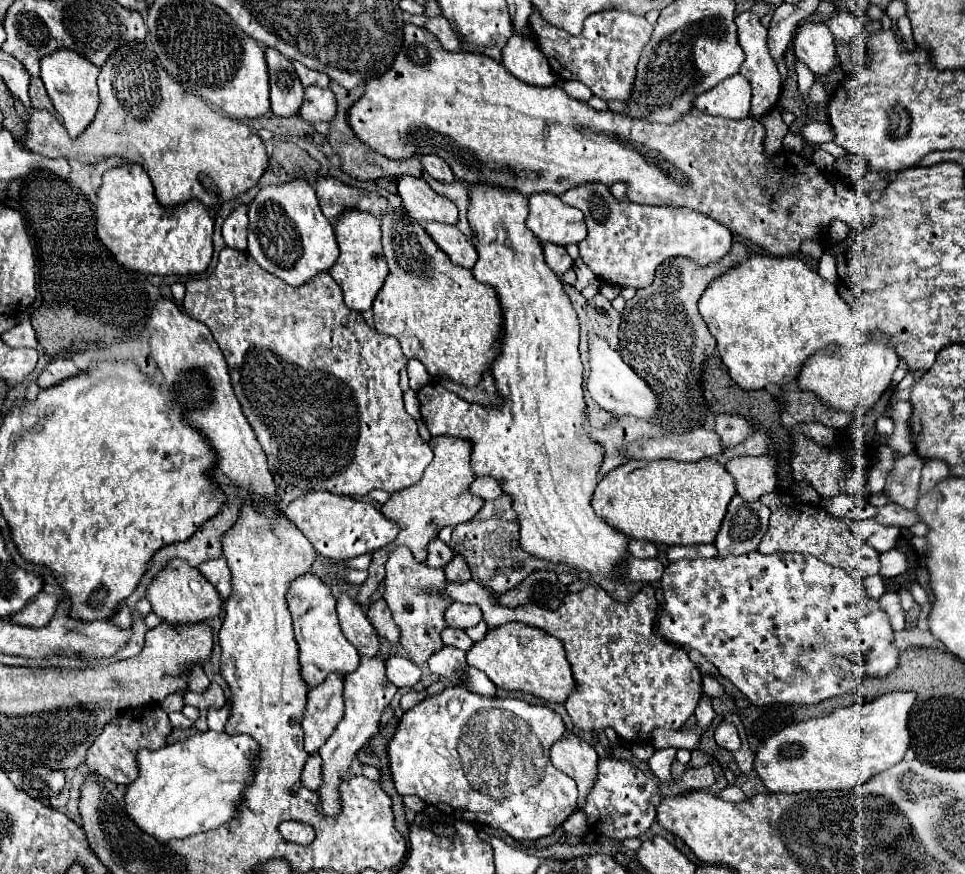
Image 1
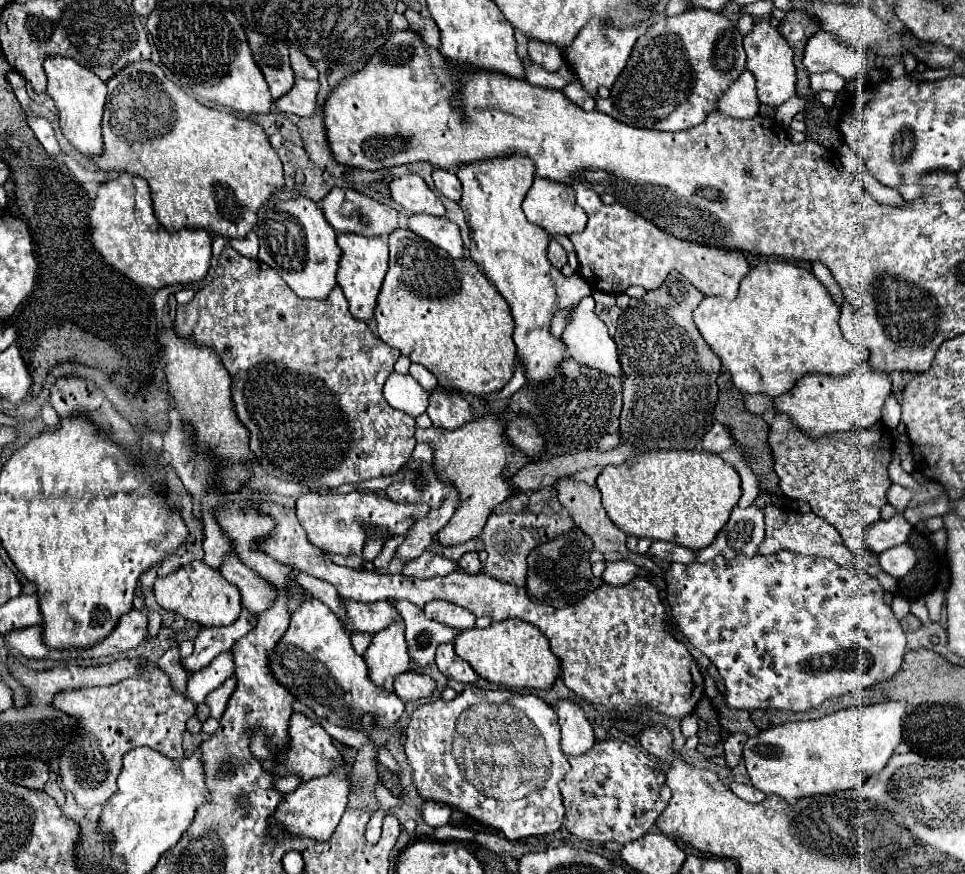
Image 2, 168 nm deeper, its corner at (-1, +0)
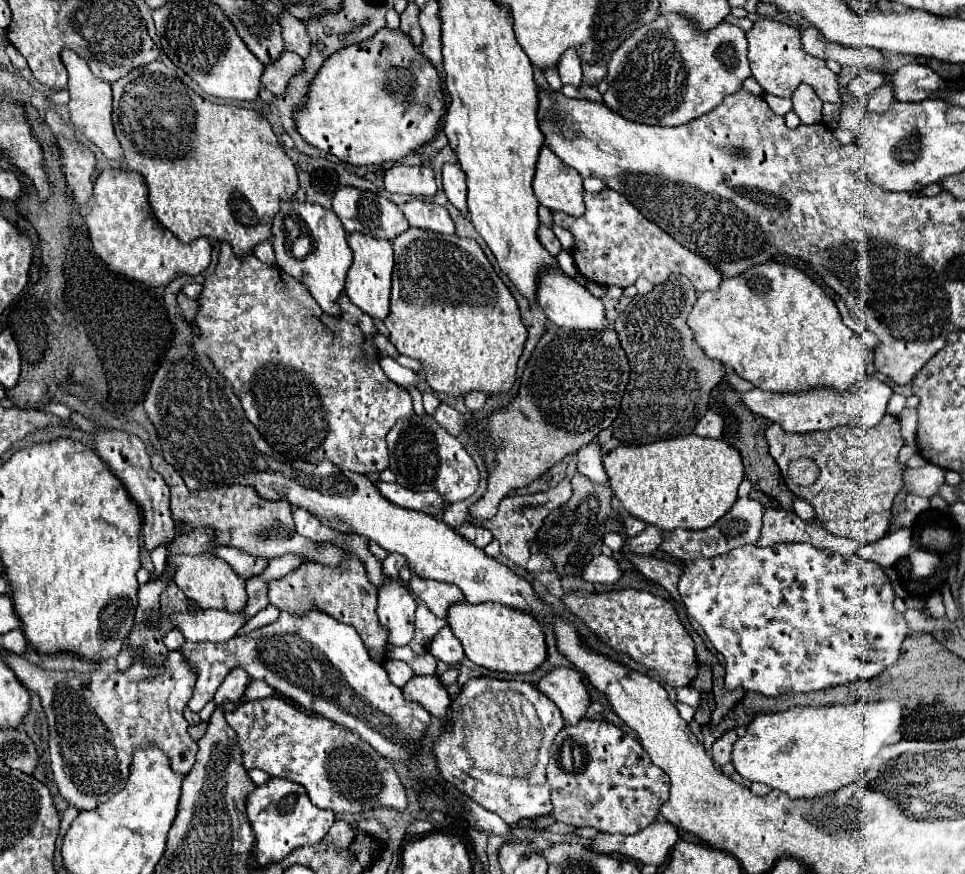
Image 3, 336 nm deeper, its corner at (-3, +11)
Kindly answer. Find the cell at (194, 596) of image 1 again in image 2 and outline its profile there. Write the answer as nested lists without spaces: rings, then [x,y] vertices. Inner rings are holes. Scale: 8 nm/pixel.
[[[192,561],[190,565],[184,565],[166,577],[158,577],[154,583],[154,595],[162,609],[174,611],[184,619],[200,623],[204,627],[232,625],[242,611],[242,603],[238,601],[240,595],[234,585],[230,581],[224,581],[224,577],[220,577],[220,571],[210,569],[202,561]]]

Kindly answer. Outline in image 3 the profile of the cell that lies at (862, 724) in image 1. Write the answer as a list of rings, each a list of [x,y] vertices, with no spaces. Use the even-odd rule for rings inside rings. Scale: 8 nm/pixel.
[[[878,700],[878,702],[856,702],[856,704],[834,704],[834,706],[822,706],[822,708],[794,708],[794,710],[786,710],[786,712],[778,712],[778,714],[764,714],[764,716],[758,716],[752,720],[752,724],[748,726],[748,734],[744,738],[740,738],[736,744],[734,744],[734,750],[732,750],[732,764],[736,768],[736,772],[740,772],[740,776],[744,776],[746,780],[750,782],[764,782],[768,784],[770,788],[774,790],[780,790],[780,792],[786,792],[790,798],[816,798],[816,796],[824,796],[828,792],[834,792],[834,790],[840,790],[852,782],[858,782],[862,778],[862,774],[872,766],[872,760],[876,758],[876,754],[894,742],[894,736],[900,732],[900,726],[902,726],[902,706],[898,700]]]

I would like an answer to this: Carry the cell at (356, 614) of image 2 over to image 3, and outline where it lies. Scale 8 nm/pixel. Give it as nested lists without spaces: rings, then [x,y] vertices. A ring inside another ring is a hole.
[[[348,556],[346,566],[338,566],[338,570],[330,570],[328,566],[322,566],[318,562],[304,562],[284,578],[268,582],[268,600],[280,610],[290,610],[296,614],[310,610],[312,604],[318,606],[322,612],[334,616],[336,620],[354,626],[370,656],[383,663],[383,653],[388,645],[388,632],[380,626],[378,620],[378,588],[370,584],[362,562],[358,562],[356,558]]]

